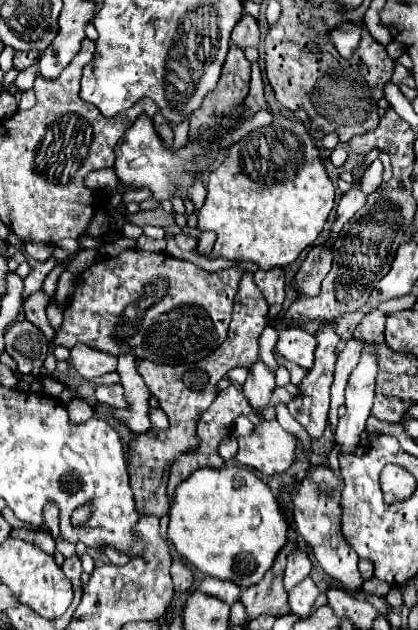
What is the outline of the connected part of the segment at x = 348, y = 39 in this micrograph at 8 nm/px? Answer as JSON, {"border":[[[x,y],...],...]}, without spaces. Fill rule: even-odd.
{"border":[[[343,22],[339,28],[329,32],[329,38],[343,58],[351,58],[353,50],[357,50],[357,46],[361,44],[361,26]]]}

